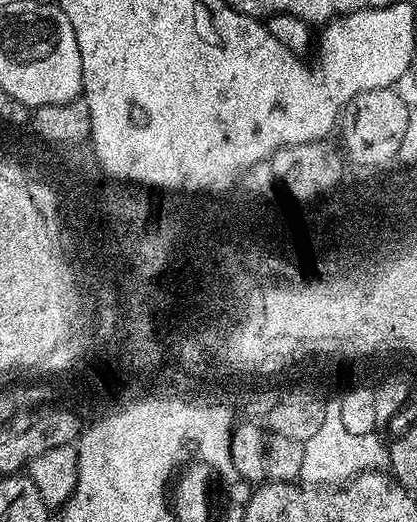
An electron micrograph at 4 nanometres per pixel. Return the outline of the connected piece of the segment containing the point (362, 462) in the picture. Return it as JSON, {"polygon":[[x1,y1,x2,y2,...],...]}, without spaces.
{"polygon":[[331,420,331,428,327,428,327,424,321,422,321,430,317,430,313,438,302,444,303,462,299,480,307,486,342,486,348,480,354,480,356,476,372,469,386,469,389,464,389,448,376,436,374,431,352,434,344,427,335,428,335,420]]}

